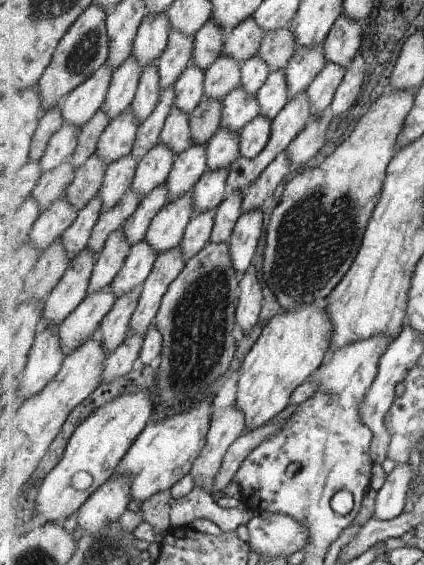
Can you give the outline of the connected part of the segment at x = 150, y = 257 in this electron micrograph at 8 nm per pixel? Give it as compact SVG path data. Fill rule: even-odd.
M147 239L135 243L130 250L124 267L111 284L117 298L134 291L135 287L143 287L158 257L155 248Z

